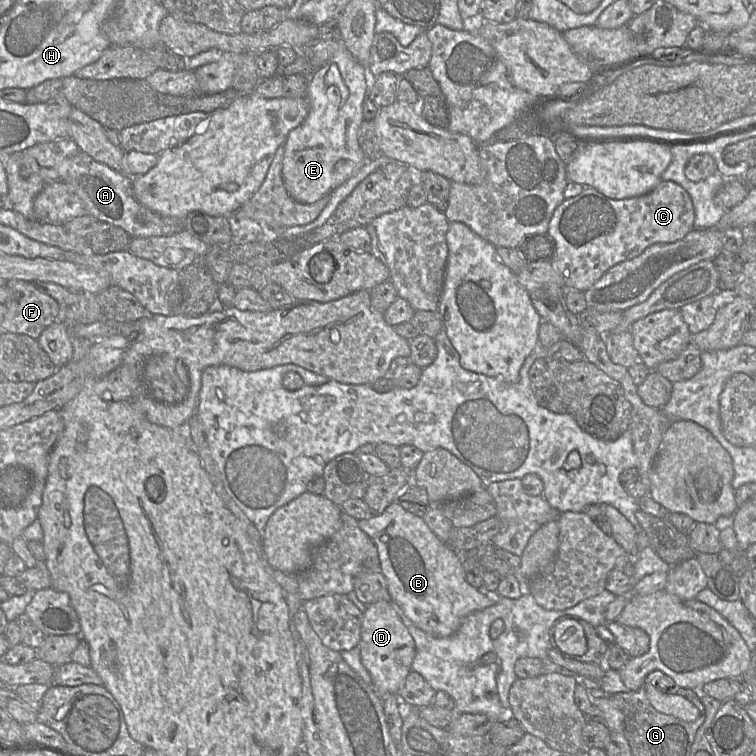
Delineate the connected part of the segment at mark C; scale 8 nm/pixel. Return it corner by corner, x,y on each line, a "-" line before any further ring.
661,180
650,192
632,198
615,200
604,196
595,188
584,186
582,192
565,199
554,211
547,235
555,245
550,259
554,269
563,278
563,287
585,292
611,267
639,256
656,243
672,243
685,237
694,229
695,211
689,194
678,184

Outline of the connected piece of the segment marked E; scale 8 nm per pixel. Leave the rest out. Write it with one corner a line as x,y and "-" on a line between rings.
342,39
333,56
309,77
306,99
309,105
307,118
292,129
285,141
282,178
292,198
302,203
314,203
356,174
366,162
358,142
358,130
364,120
363,103
370,87
370,71
366,70
349,52

